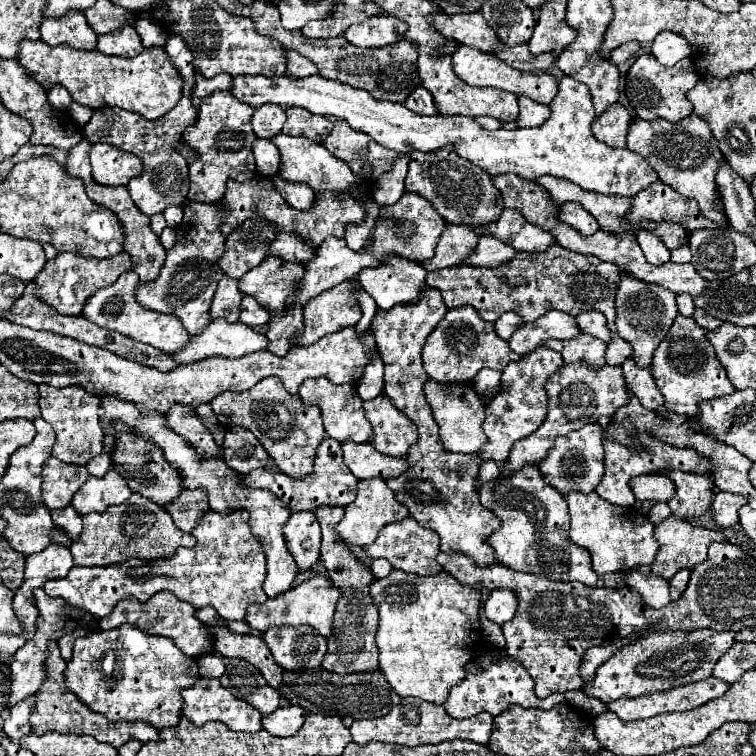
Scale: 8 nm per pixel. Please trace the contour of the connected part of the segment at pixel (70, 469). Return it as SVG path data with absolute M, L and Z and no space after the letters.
M49 458L43 466L43 502L49 510L65 508L73 494L83 486L83 482L89 478L89 472L85 466L73 466L65 464L57 458Z

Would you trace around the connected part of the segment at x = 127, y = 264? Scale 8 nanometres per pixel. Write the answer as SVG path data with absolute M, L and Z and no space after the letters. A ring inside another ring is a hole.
M121 252L109 258L85 258L85 256L77 256L77 254L57 254L57 258L53 262L47 262L41 270L41 274L37 274L35 284L37 284L37 296L47 302L49 306L53 306L59 314L67 314L67 316L77 316L83 312L83 306L87 302L87 298L91 294L95 294L95 290L105 288L109 284L113 284L123 272L131 270L131 258L129 254Z

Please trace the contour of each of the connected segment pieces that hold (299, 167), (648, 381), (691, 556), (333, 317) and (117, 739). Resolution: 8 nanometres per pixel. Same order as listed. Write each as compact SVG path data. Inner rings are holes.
M277 134L271 142L281 152L279 174L281 174L281 178L285 178L289 182L305 182L315 192L323 192L323 190L345 192L345 190L353 190L357 186L357 182L359 182L357 176L349 170L349 166L345 162L341 162L339 158L335 158L333 154L329 154L329 150L323 144L309 142L307 138L287 136L287 134Z
M627 358L623 362L623 376L625 376L629 392L633 392L645 408L657 410L663 404L663 396L655 386L655 378L653 378L653 368L651 366L639 368L633 358Z
M669 516L669 518L665 518L663 522L659 522L655 526L655 538L659 542L657 558L649 566L637 566L637 572L653 574L653 576L659 576L659 578L665 578L665 580L671 580L675 576L675 572L681 570L681 568L689 568L691 570L695 564L703 562L707 558L709 544L713 544L713 542L727 542L723 532L707 530L707 528L697 528L697 526L691 526L685 520L675 518L675 516Z
M357 280L341 282L339 286L311 298L303 308L303 330L293 336L293 342L311 344L329 332L357 324L361 318L361 308L353 294L353 288L357 286Z
M53 642L49 646L49 658L45 660L45 666L47 666L47 680L37 690L37 706L35 706L33 714L31 714L31 726L33 726L33 732L35 734L41 734L41 736L45 732L61 732L61 734L77 734L77 736L89 734L97 742L109 742L115 748L123 746L131 738L137 738L141 742L159 740L157 728L153 728L153 726L149 726L145 722L127 722L127 720L109 722L103 714L97 714L97 712L89 710L89 706L85 706L75 694L69 694L65 690L65 682L63 682L65 680L63 674L65 674L67 662L61 658L57 642Z

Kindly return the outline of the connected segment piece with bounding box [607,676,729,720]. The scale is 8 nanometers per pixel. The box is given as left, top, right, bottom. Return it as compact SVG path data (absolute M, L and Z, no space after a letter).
M707 678L693 682L689 686L677 686L673 690L645 694L639 698L621 698L607 708L615 712L621 720L643 720L659 716L665 712L683 712L693 710L709 700L715 700L727 692L729 684L719 678Z

